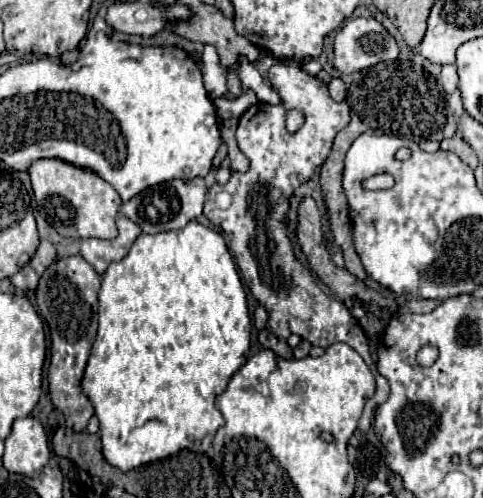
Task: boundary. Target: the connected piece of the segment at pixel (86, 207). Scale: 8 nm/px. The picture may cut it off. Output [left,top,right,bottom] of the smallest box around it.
[28,159,122,239]

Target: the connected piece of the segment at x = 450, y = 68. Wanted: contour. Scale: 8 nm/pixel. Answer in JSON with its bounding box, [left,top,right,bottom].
[440,65,458,95]

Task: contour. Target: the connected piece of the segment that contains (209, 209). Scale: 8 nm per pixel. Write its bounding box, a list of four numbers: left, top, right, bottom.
[204,63,388,431]

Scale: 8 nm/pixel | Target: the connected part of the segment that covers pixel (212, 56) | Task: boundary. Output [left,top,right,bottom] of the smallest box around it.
[202,45,228,99]

